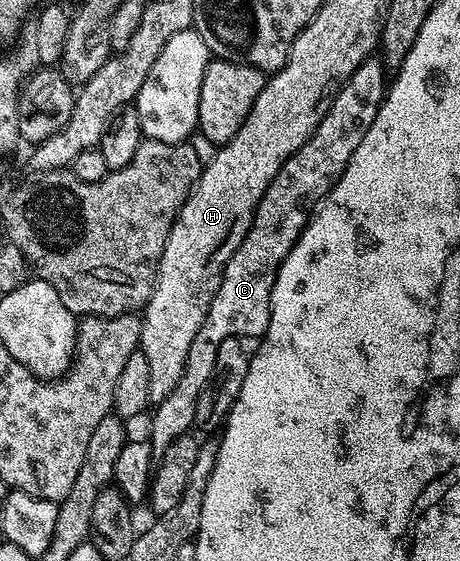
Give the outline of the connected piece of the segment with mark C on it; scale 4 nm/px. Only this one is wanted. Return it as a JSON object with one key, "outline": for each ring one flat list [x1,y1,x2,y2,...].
{"outline":[[373,56,356,67,353,74,350,74,336,94,332,96,330,108,322,116,322,124,314,128,310,140,298,148,282,164,282,168,277,170,273,178,269,178,266,192,260,195,258,208,252,211,252,222,244,231,244,239,236,244,234,256,228,258,228,262,220,271,220,283,213,293,212,303,206,311,206,320,202,320,202,328,196,330,194,340,188,346,186,352,186,364,180,372,178,384,172,387,170,396,166,396,162,401,155,403,152,414,152,443,153,459,158,460,178,436,189,433,193,429,196,421,196,405,198,396,203,392,208,381,212,378,212,373,216,371,216,357,218,356,218,344,222,340,245,336,244,334,263,335,270,324,270,312,272,311,272,289,276,283,276,274,280,271,280,266,286,260,288,253,294,248,294,244,300,238,317,206,323,202,332,185,339,180,346,164,358,152,358,144,362,144,362,136,370,132,370,124,378,116,380,106,384,103,386,93,386,78,384,82,386,67,379,57]]}

